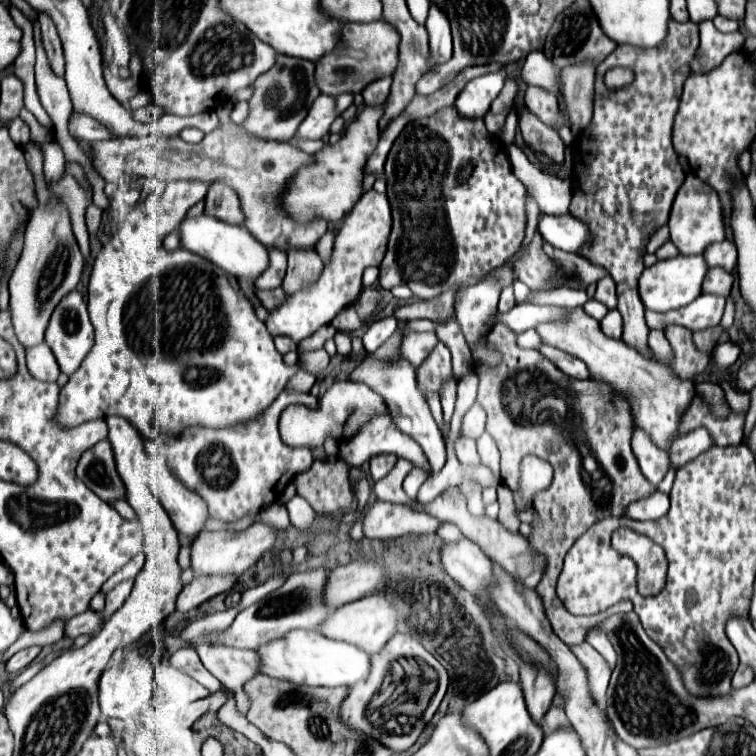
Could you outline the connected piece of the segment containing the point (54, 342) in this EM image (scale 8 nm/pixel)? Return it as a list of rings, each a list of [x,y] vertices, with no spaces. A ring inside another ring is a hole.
[[[77,290],[63,296],[63,300],[55,306],[45,330],[45,342],[53,350],[63,374],[71,376],[81,366],[81,360],[87,356],[89,348],[93,346],[93,326],[87,314],[87,304],[83,302],[83,296]]]

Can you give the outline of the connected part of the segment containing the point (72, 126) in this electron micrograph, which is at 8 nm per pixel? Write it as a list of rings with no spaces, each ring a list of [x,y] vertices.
[[[75,116],[71,122],[69,122],[69,132],[71,136],[75,138],[81,138],[81,140],[89,140],[89,142],[97,142],[97,140],[113,140],[117,136],[111,134],[109,128],[105,128],[99,120],[91,118],[91,116]]]

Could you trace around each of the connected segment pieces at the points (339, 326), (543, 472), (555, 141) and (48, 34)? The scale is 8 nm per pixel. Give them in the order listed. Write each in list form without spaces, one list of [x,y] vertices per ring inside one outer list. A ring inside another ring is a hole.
[[[349,306],[344,308],[334,319],[333,326],[339,332],[351,332],[355,328],[362,326],[362,321],[359,319],[356,310]]]
[[[525,456],[525,460],[521,462],[519,490],[515,492],[517,508],[529,508],[533,502],[533,494],[545,490],[551,484],[551,478],[553,470],[545,460],[537,456]]]
[[[525,106],[513,108],[513,110],[515,110],[517,118],[519,118],[519,130],[523,134],[523,140],[531,146],[531,150],[545,154],[555,164],[561,164],[563,162],[563,154],[565,154],[565,144],[559,138],[557,130],[549,128],[547,124],[543,124]]]
[[[39,12],[39,26],[41,26],[41,42],[49,60],[49,66],[53,70],[55,76],[63,76],[65,74],[65,64],[63,64],[63,48],[61,48],[61,40],[57,36],[57,30],[53,28],[53,22]]]

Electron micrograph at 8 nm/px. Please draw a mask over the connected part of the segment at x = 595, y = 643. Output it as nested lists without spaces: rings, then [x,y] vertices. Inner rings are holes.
[[[593,630],[593,632],[589,634],[587,642],[605,658],[605,662],[607,662],[609,668],[613,670],[613,668],[615,668],[615,652],[613,652],[613,646],[609,644],[607,636],[605,636],[603,632],[595,632],[595,630]]]

